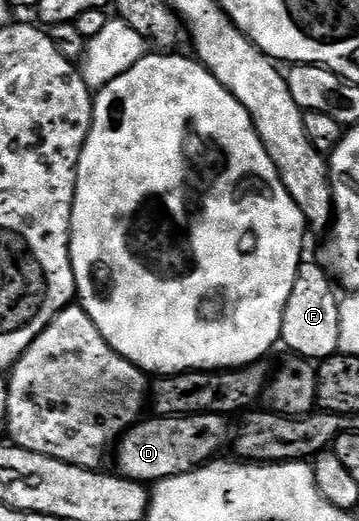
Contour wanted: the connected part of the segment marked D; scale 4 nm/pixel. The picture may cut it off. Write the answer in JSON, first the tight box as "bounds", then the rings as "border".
{"bounds":[116,414,232,484],"border":[[[189,414],[183,418],[150,416],[150,419],[148,418],[139,421],[137,426],[133,426],[126,431],[116,446],[116,451],[118,450],[117,473],[121,477],[130,478],[133,482],[153,484],[177,474],[192,472],[199,466],[205,466],[207,462],[217,459],[221,455],[218,453],[225,446],[229,447],[232,442],[232,430],[230,434],[231,419],[224,414]]]}

